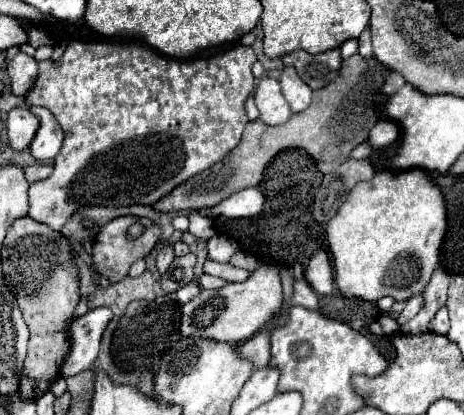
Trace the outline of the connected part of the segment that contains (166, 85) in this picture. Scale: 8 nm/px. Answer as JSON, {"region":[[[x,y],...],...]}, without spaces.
{"region":[[[71,40],[69,46],[65,48],[63,56],[55,62],[55,60],[43,60],[39,62],[39,76],[33,84],[33,88],[25,94],[25,102],[29,106],[43,106],[47,108],[55,120],[59,122],[59,126],[65,132],[65,142],[59,150],[59,154],[55,156],[55,170],[49,178],[33,182],[29,186],[29,216],[37,222],[47,224],[51,230],[59,230],[67,224],[67,220],[79,212],[81,208],[87,206],[133,206],[133,204],[143,204],[143,206],[155,206],[161,198],[165,198],[169,192],[173,192],[177,186],[181,186],[185,180],[201,174],[203,170],[211,168],[215,162],[219,162],[229,150],[233,150],[239,140],[241,140],[241,132],[245,128],[245,124],[249,122],[247,114],[245,114],[245,100],[251,94],[253,86],[255,86],[255,78],[253,78],[253,62],[257,61],[257,56],[251,46],[235,44],[227,52],[209,58],[192,58],[190,60],[179,60],[179,58],[171,58],[171,56],[161,56],[157,50],[145,46],[139,40],[133,42],[119,42],[119,40]]]}

